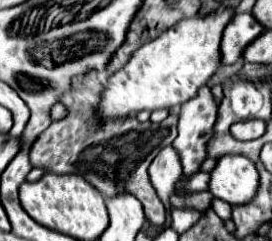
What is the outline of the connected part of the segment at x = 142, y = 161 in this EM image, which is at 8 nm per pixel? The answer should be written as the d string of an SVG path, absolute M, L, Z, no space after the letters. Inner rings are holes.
M88 71L84 77L84 85L78 89L72 87L70 95L64 99L66 105L66 117L60 121L52 121L52 125L40 133L40 137L34 141L30 149L30 161L34 167L44 167L54 173L74 173L78 171L84 175L94 187L98 187L108 197L116 195L118 191L128 191L136 195L144 207L146 219L152 225L164 225L166 221L166 209L160 201L150 175L148 167L154 161L154 157L178 135L178 109L172 109L170 115L162 123L146 121L140 123L136 119L126 119L126 123L114 123L114 127L106 127L106 131L86 131L88 113L94 103L98 103L98 91L102 91L102 81L98 79L96 71Z

